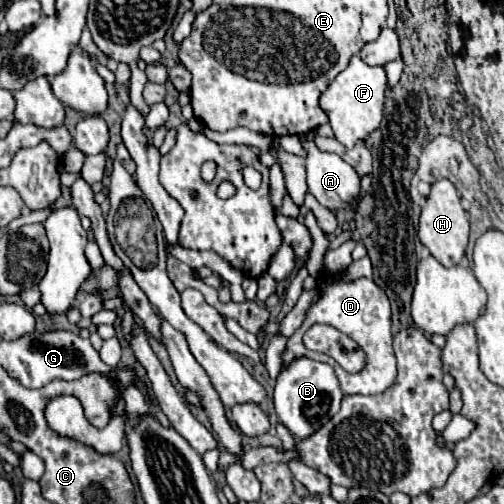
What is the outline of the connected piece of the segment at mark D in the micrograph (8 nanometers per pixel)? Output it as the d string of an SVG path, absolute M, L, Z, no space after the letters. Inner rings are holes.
M331 275L325 279L325 283L319 289L319 301L309 309L307 319L303 321L301 329L289 339L287 343L287 351L285 351L285 363L289 363L293 357L309 357L315 361L325 361L329 363L341 383L341 389L345 395L349 393L359 393L359 395L377 395L383 393L397 375L395 369L395 355L393 355L393 347L391 347L391 307L389 307L389 299L387 295L367 277L357 279L357 281L343 281L341 275ZM317 323L325 323L331 325L335 329L339 329L341 333L349 335L353 341L357 341L357 345L365 351L367 355L367 365L361 373L347 373L333 357L325 355L325 353L317 353L317 351L309 351L303 345L303 333L317 325Z

